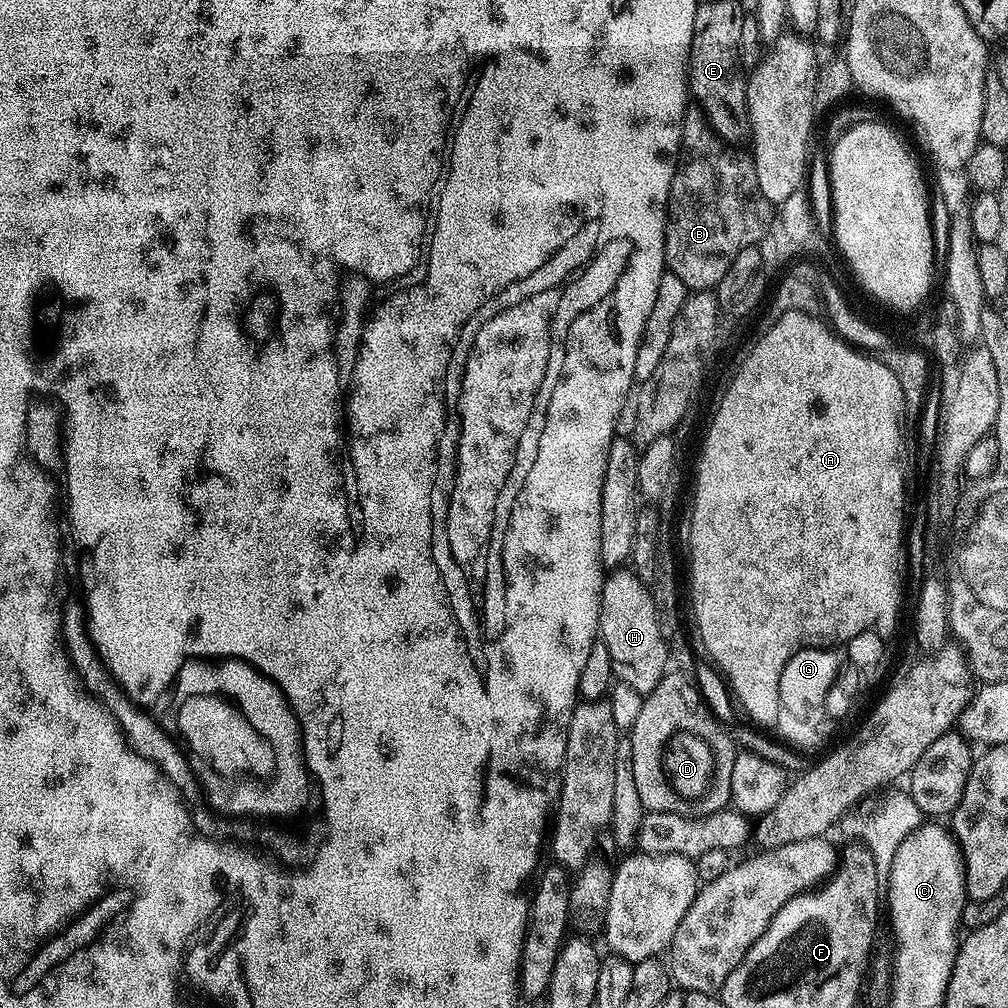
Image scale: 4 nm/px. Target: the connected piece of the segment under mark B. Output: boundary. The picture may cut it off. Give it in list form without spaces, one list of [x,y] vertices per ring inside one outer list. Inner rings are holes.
[[[690,106],[684,112],[684,125],[680,139],[680,155],[676,173],[670,182],[668,195],[668,219],[664,221],[664,262],[667,271],[678,274],[692,292],[707,292],[715,289],[726,278],[730,262],[742,254],[742,250],[759,245],[770,230],[774,220],[773,205],[768,203],[758,186],[756,165],[747,155],[739,156],[736,150],[725,144],[708,124],[704,111]]]

